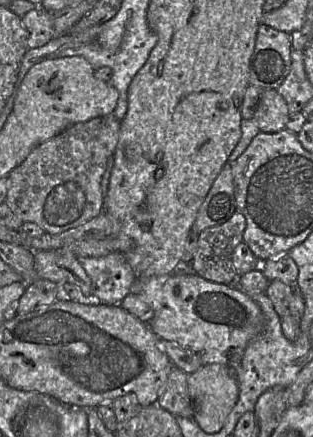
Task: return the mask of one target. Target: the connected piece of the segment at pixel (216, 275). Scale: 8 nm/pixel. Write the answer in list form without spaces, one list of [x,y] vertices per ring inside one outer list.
[[[236,211],[231,218],[219,226],[205,229],[198,236],[196,253],[190,263],[193,273],[218,284],[228,285],[238,279],[232,263],[232,254],[238,244],[243,242],[246,222],[244,216]]]

